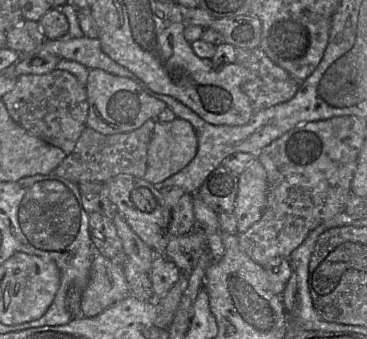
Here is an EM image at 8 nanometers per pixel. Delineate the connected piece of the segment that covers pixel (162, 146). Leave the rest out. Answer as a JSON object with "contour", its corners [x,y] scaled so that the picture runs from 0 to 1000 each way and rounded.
{"contour":[[[480,348],[463,360],[425,360],[401,451],[392,531],[433,546],[463,519],[504,496],[531,463],[540,416],[526,372],[507,354]]]}

